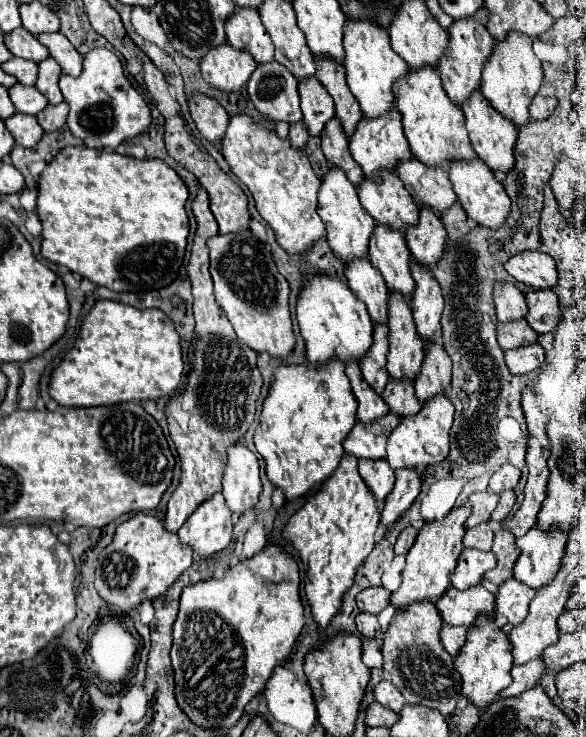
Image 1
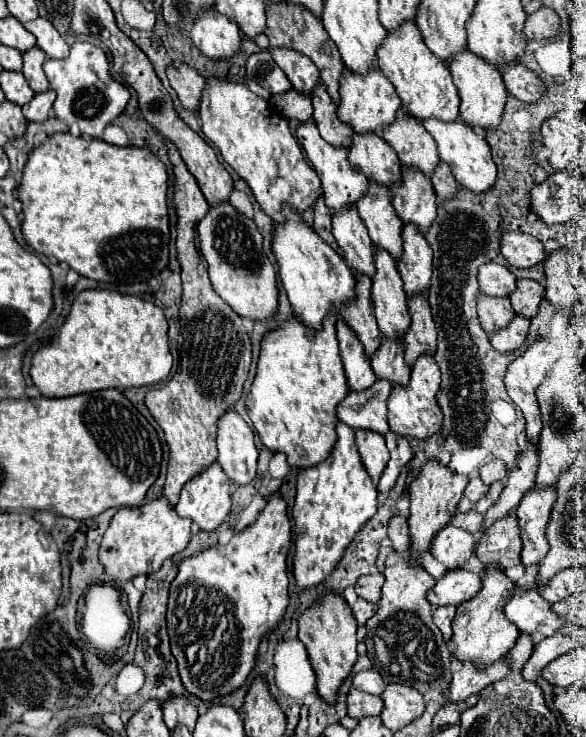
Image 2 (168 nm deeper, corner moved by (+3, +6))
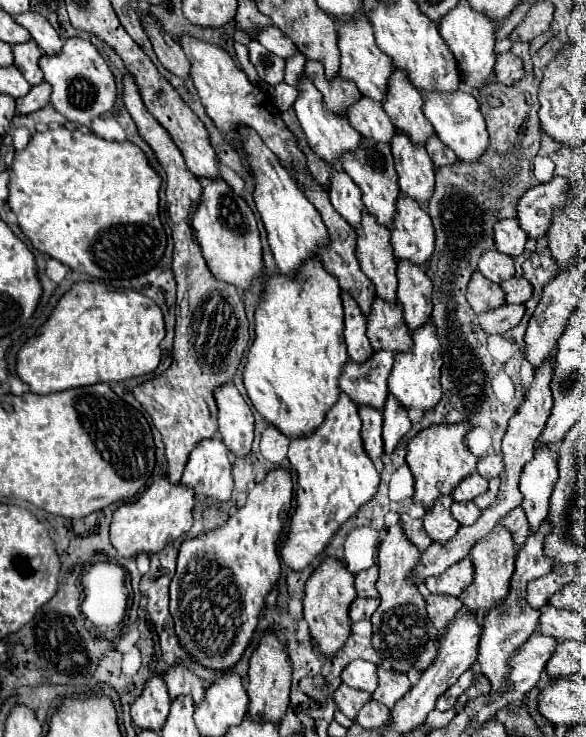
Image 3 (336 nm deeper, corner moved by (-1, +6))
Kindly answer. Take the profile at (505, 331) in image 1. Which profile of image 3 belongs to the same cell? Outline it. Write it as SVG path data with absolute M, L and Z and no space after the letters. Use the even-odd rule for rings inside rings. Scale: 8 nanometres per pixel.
M474 272L468 284L466 300L476 314L484 314L488 310L494 310L496 306L504 306L504 292L498 284L486 280L480 272Z

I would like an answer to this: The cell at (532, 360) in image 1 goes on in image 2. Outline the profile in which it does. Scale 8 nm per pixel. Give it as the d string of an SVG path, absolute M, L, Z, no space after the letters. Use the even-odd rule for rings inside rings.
M516 314L508 326L504 328L498 328L490 334L490 344L500 350L500 352L516 352L518 348L524 346L526 342L526 336L528 336L528 326L530 326L530 320Z

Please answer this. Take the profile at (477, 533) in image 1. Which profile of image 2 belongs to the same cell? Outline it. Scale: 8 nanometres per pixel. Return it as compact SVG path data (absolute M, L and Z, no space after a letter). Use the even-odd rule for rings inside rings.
M470 510L470 512L454 512L454 516L452 516L452 522L450 524L454 524L454 526L458 526L458 528L464 528L464 530L468 530L470 534L476 534L476 532L480 532L480 522L482 522L482 514L480 512L476 512L476 510Z

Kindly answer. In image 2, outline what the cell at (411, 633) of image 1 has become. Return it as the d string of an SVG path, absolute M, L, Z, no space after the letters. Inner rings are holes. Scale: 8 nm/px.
M400 558L396 564L384 568L386 582L382 586L382 598L378 610L366 622L368 634L364 638L372 668L380 672L384 682L406 682L416 690L442 692L452 680L450 652L442 640L440 630L432 622L432 606L426 600L426 592L436 580L410 558Z

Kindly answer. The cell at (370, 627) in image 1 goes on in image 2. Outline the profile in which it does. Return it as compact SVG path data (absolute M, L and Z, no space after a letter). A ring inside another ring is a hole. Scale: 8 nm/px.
M358 598L358 600L356 600L356 604L352 606L352 610L354 610L356 622L362 626L362 624L366 624L366 620L376 612L376 604L370 604L370 602L366 602L366 600Z

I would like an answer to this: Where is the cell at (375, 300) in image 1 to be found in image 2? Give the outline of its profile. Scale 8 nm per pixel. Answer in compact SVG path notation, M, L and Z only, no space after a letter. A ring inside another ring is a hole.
M354 204L344 206L344 210L332 214L332 234L344 252L344 260L348 266L360 274L372 276L374 262L372 262L372 240L368 238L366 226L358 216Z

